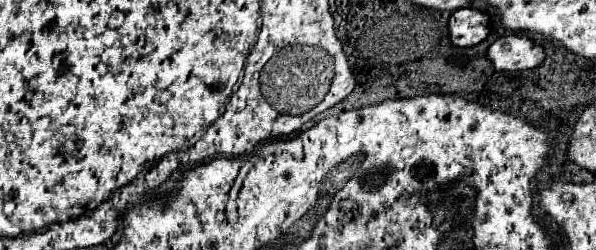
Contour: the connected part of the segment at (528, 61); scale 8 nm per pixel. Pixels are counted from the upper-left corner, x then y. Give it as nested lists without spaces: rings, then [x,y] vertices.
[[[510,34],[488,46],[486,60],[490,60],[496,72],[528,70],[544,60],[544,50],[542,46],[534,46],[534,42],[526,36]]]

